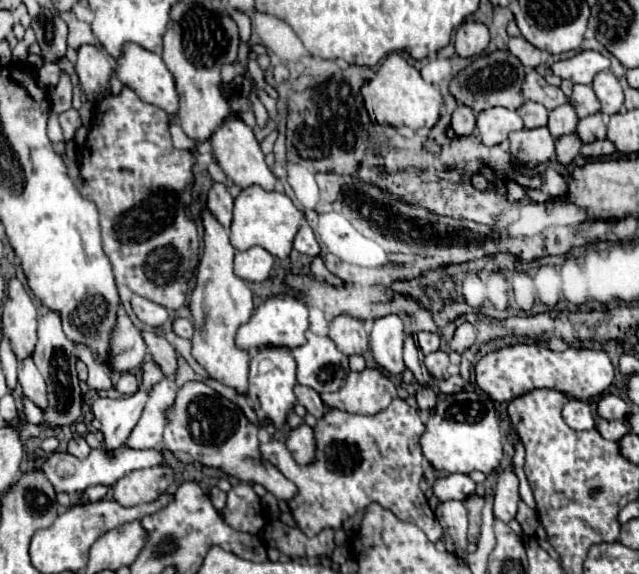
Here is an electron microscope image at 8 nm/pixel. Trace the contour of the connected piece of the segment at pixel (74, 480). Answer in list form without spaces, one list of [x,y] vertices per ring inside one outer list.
[[[91,449],[87,459],[79,459],[73,457],[71,453],[51,453],[51,457],[45,459],[45,463],[41,465],[41,471],[45,473],[45,477],[49,479],[49,483],[53,485],[53,489],[59,493],[81,493],[87,487],[93,485],[105,485],[111,487],[117,479],[121,479],[125,473],[133,471],[133,469],[143,469],[143,467],[153,467],[153,465],[161,465],[165,463],[165,455],[159,449],[147,449],[147,451],[135,451],[135,449],[117,449],[117,453],[109,453],[107,449]]]

